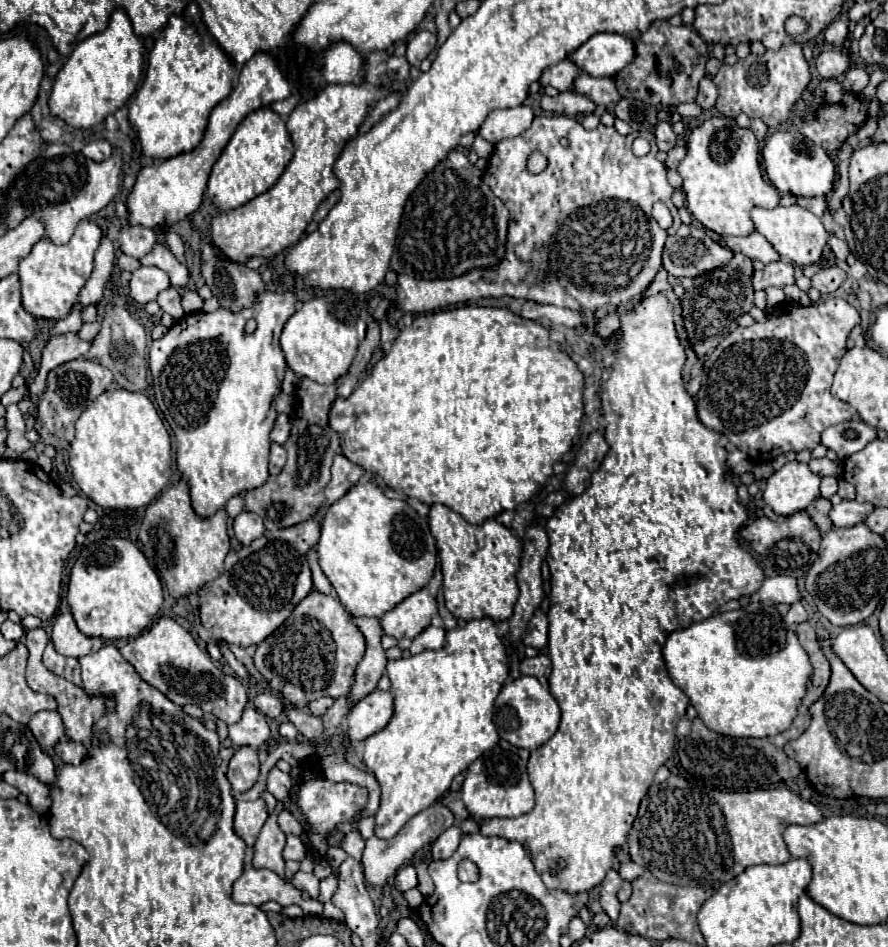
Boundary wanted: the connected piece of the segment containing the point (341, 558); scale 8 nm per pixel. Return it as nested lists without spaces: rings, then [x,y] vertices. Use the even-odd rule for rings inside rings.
[[[372,483],[354,485],[342,499],[330,505],[322,521],[318,541],[318,563],[330,579],[340,603],[352,617],[376,617],[392,611],[412,593],[424,589],[436,567],[436,539],[430,533],[428,519],[420,517],[412,507],[400,499],[390,499],[380,487]]]

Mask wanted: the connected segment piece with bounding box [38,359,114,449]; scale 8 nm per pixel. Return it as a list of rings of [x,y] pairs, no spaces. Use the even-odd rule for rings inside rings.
[[[74,359],[52,369],[48,373],[46,391],[38,401],[38,417],[44,421],[44,427],[40,433],[42,441],[56,449],[62,449],[68,443],[72,443],[76,419],[100,393],[104,393],[112,385],[112,381],[114,381],[114,375],[106,367],[88,359]]]

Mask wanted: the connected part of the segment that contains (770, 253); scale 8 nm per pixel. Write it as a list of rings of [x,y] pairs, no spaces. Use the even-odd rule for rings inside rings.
[[[754,231],[748,237],[724,237],[724,243],[726,243],[728,249],[740,251],[740,253],[744,253],[750,259],[760,259],[764,265],[774,263],[774,261],[780,259],[778,251],[758,231]]]

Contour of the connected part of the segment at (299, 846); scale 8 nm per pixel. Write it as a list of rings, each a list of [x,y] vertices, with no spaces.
[[[288,835],[282,855],[284,859],[301,861],[305,858],[306,851],[307,848],[302,843],[299,836]]]

